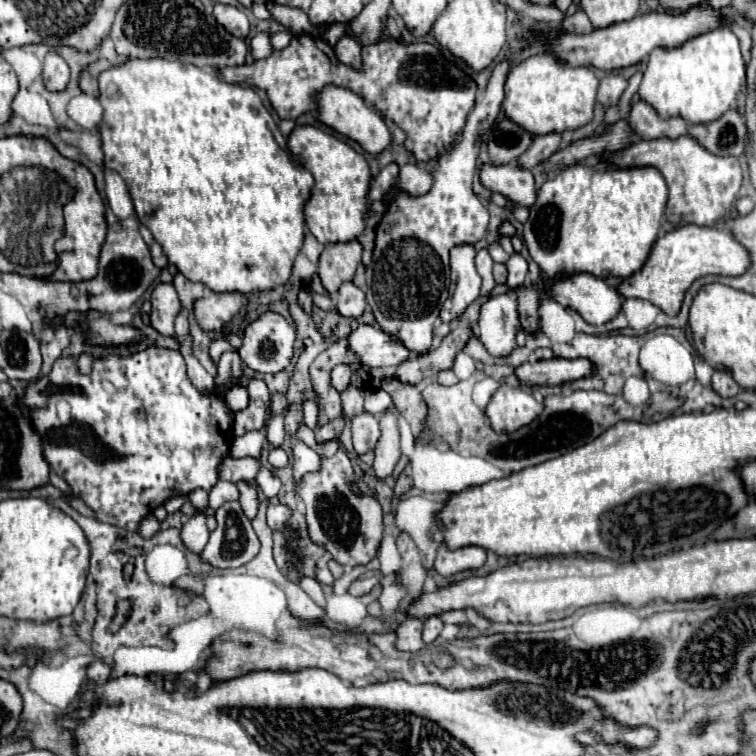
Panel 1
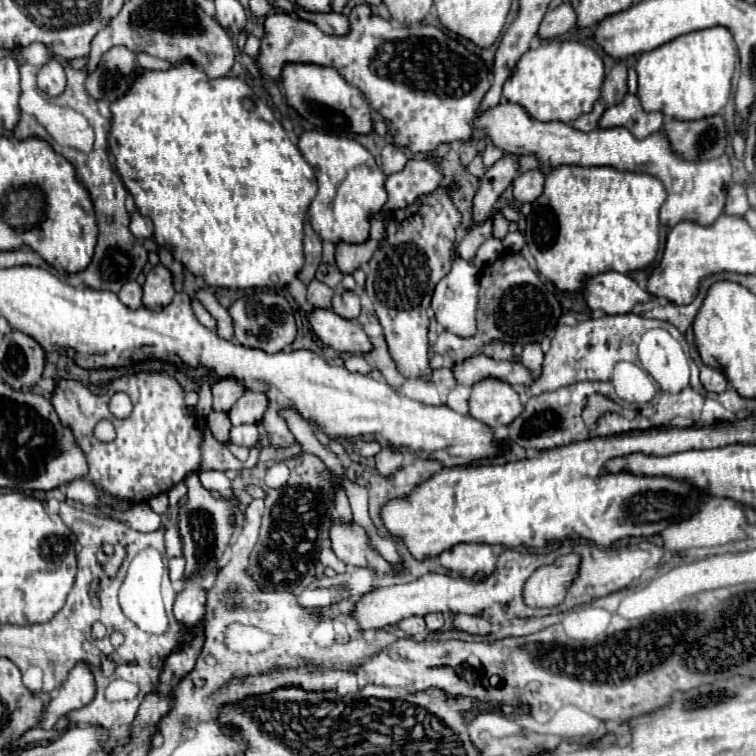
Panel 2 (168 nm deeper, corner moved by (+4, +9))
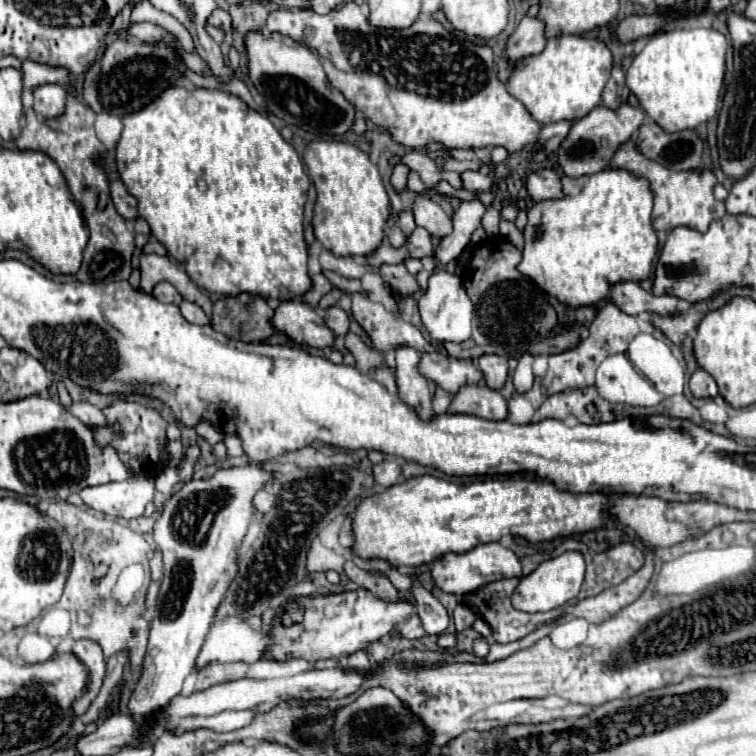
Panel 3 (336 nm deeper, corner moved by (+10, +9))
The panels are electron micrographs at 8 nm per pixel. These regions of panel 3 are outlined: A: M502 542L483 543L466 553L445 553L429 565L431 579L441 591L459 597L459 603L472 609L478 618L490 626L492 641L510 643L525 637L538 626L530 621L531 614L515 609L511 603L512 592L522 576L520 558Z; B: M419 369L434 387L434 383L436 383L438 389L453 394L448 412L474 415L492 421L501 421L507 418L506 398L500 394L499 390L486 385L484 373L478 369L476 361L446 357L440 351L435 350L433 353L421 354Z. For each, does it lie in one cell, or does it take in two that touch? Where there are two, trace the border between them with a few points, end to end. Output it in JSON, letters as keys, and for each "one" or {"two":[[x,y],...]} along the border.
{"A":{"two":[[518,578],[515,575],[498,578],[487,582],[476,590],[467,591],[458,596]]},"B":{"two":[[484,382],[463,385],[453,394]]}}

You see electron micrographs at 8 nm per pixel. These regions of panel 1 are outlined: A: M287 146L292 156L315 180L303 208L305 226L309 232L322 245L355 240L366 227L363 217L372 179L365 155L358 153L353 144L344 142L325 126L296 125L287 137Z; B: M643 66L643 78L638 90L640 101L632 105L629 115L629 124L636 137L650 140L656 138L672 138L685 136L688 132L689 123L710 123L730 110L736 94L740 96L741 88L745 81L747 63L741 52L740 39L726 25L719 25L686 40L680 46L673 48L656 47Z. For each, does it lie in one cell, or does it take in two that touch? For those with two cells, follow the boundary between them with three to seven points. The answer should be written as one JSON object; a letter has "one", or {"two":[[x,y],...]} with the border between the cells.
{"A":"one","B":{"two":[[640,99],[646,101],[664,119],[679,115],[688,123]]}}

